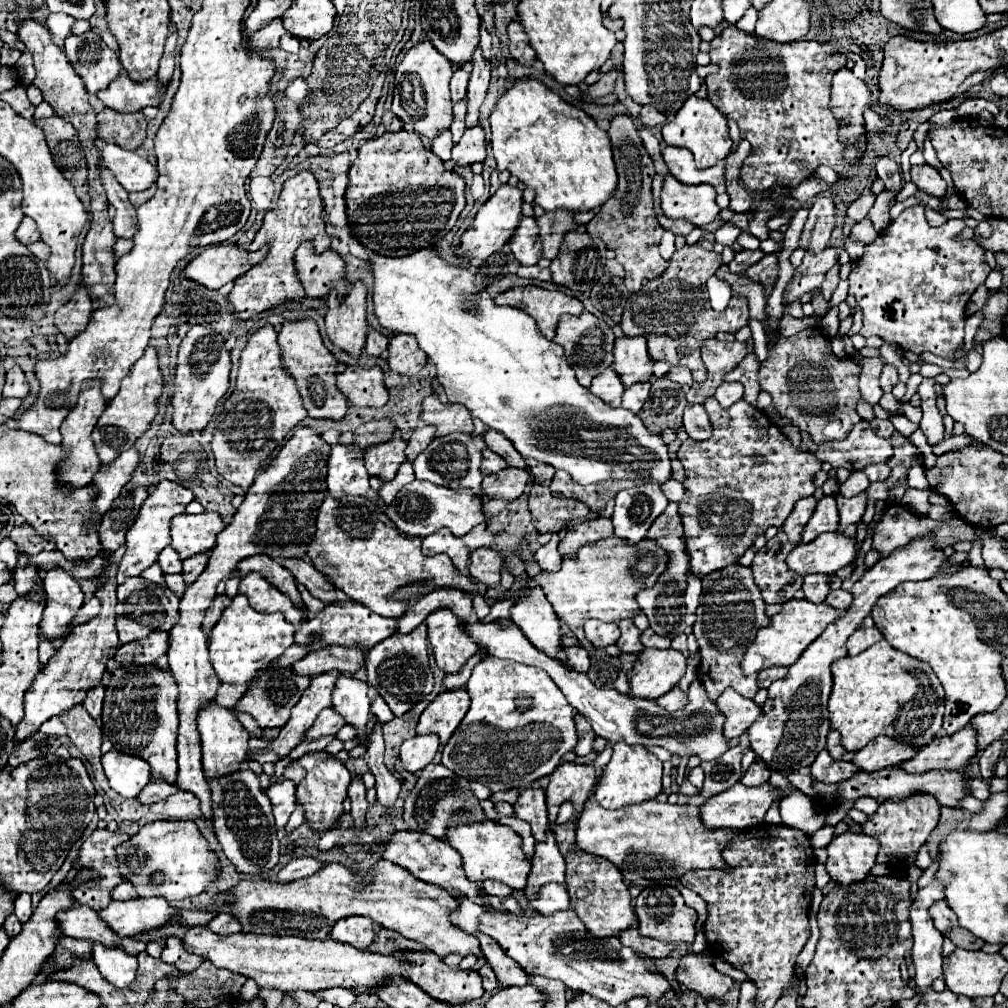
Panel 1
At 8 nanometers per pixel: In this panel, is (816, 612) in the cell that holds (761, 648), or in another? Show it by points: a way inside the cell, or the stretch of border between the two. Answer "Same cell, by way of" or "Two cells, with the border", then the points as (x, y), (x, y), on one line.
Same cell, by way of (800, 626)

